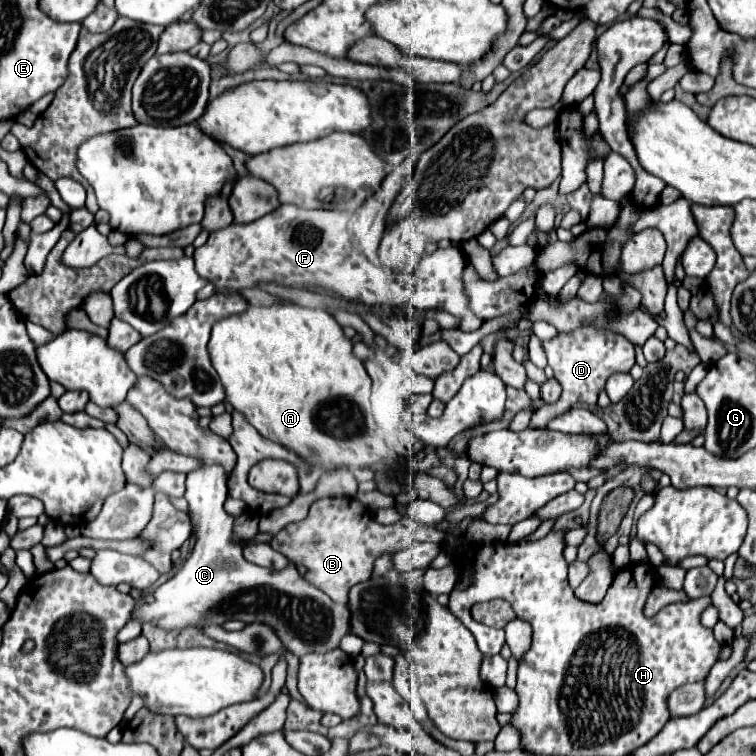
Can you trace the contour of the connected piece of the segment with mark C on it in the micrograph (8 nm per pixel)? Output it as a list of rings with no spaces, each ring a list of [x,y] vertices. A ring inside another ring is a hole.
[[[217,466],[197,468],[187,474],[185,500],[189,502],[189,518],[195,530],[195,548],[183,568],[155,590],[155,600],[145,604],[131,618],[151,622],[155,626],[173,630],[185,626],[223,624],[227,620],[241,620],[245,624],[261,622],[273,628],[285,650],[297,658],[309,652],[331,652],[339,648],[343,636],[351,632],[351,612],[347,604],[333,604],[333,600],[309,584],[293,564],[285,570],[269,570],[249,564],[243,556],[241,544],[231,540],[233,516],[223,510],[227,500],[227,476]]]

